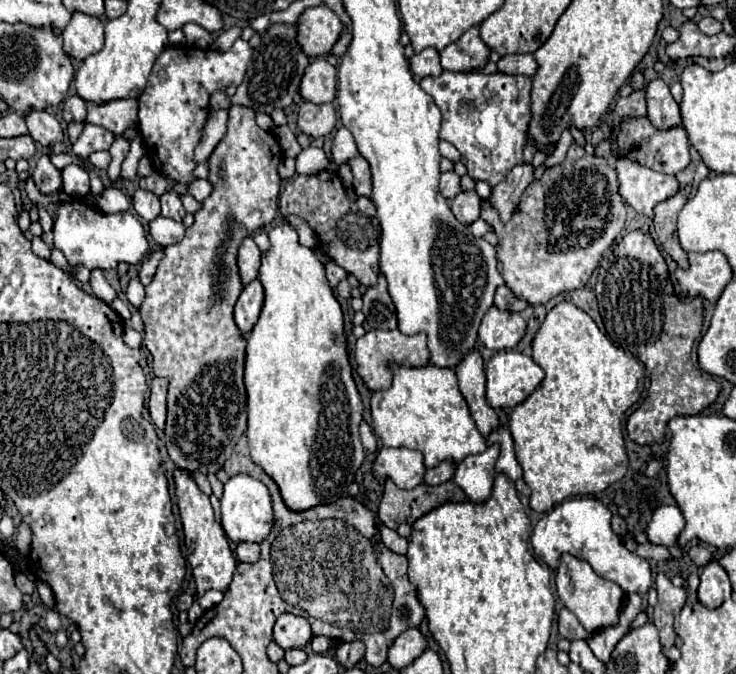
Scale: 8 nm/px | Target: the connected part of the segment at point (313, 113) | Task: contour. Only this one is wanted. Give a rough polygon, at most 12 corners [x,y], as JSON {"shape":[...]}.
{"shape":[[302,103],[298,127],[324,137],[336,125],[332,103]]}

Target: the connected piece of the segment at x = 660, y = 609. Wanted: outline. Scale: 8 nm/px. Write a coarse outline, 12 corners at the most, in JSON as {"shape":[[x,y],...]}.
{"shape":[[656,575],[658,605],[654,625],[664,649],[674,645],[674,617],[687,599],[684,587],[674,587]]}

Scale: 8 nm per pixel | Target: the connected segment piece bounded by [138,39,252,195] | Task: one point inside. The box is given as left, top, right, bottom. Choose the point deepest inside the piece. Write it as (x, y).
(172, 110)

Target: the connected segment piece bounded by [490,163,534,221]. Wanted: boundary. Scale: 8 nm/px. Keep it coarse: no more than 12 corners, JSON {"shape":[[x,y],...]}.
{"shape":[[520,163],[494,187],[490,203],[510,219],[534,167]]}

